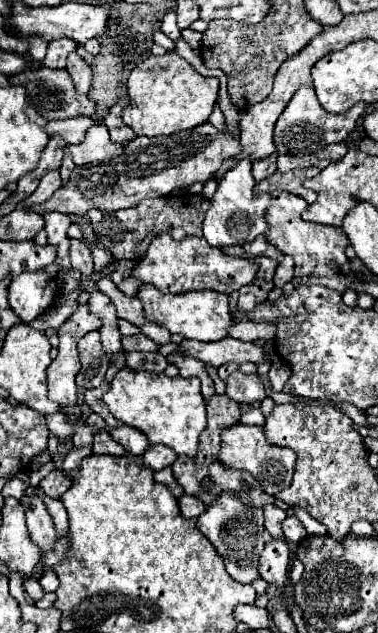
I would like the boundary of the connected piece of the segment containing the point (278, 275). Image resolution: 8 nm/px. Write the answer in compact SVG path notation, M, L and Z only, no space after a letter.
M283 258L283 262L277 266L277 272L275 272L275 278L273 278L273 284L277 288L283 288L287 282L293 280L293 258Z

